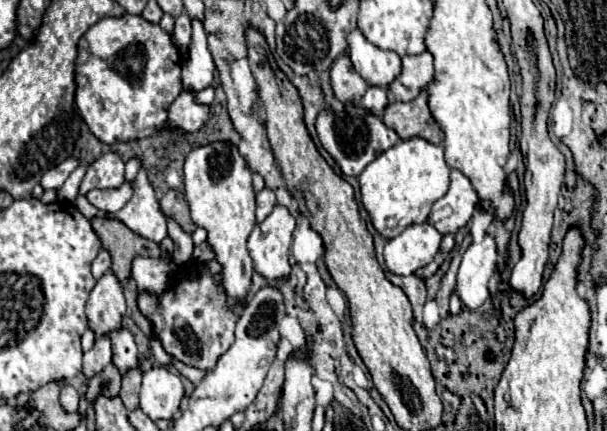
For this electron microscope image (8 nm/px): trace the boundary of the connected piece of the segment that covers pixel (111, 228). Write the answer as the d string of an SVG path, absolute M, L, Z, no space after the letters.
M93 217L91 219L95 233L99 235L103 247L111 253L113 265L111 271L115 277L123 283L131 275L131 261L137 255L145 257L159 257L161 247L135 231L131 231L123 221L119 219L107 219L107 217Z

